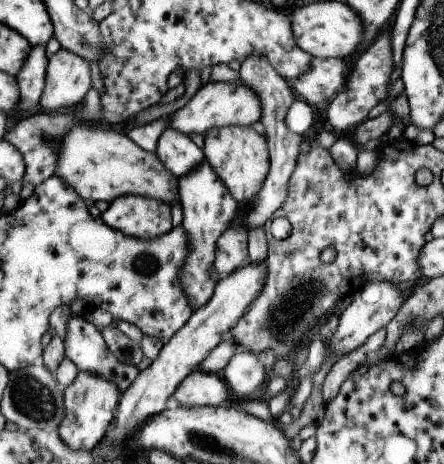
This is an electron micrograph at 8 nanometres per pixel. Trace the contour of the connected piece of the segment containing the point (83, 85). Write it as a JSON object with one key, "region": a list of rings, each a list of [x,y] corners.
{"region":[[[60,49],[47,62],[47,78],[38,109],[49,112],[75,109],[82,104],[92,84],[89,62]]]}

